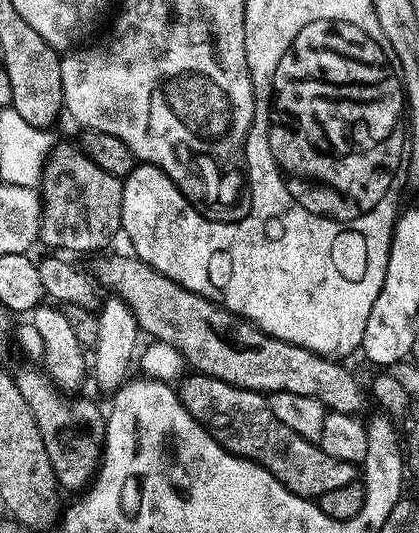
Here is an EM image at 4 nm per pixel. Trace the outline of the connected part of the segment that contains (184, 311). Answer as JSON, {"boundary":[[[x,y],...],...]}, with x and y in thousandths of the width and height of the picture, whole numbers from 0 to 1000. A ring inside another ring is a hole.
{"boundary":[[[305,475],[308,478],[255,477],[239,480],[251,480],[251,484],[239,484],[229,492],[227,527],[251,546],[263,544],[258,548],[289,559],[317,582],[332,617],[346,629],[353,625],[356,636],[413,649],[461,696],[499,702],[506,709],[580,732],[613,732],[618,739],[632,743],[663,735],[711,735],[711,743],[749,743],[795,777],[857,779],[862,775],[859,767],[869,762],[869,739],[874,747],[871,726],[869,732],[859,726],[857,713],[821,689],[821,683],[625,623],[604,604],[570,597],[558,585],[487,559],[480,552],[453,548],[434,533],[406,525],[394,514],[353,499],[313,475]]]}

